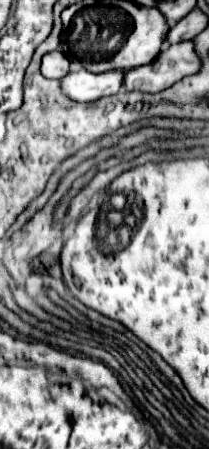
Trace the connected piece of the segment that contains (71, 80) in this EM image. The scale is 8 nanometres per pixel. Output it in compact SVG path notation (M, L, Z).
M72 61L62 90L76 102L94 102L98 98L118 94L124 86L124 70L108 70L102 74L88 72L80 62Z

